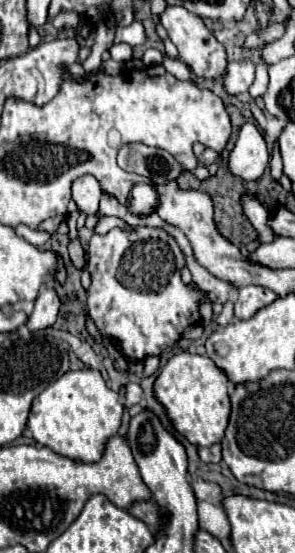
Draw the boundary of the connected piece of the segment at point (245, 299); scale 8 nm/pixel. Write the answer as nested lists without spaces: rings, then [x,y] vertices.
[[[247,285],[239,289],[239,297],[235,301],[235,317],[237,319],[249,319],[253,317],[261,307],[273,303],[277,295],[271,289],[259,287],[259,285]]]

